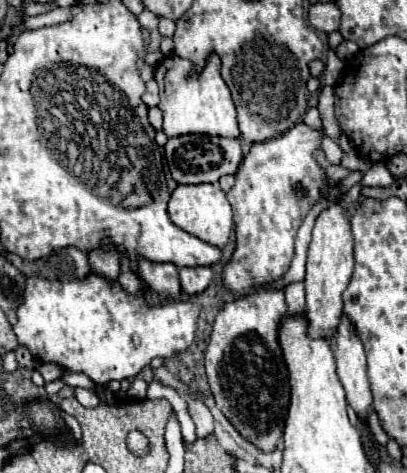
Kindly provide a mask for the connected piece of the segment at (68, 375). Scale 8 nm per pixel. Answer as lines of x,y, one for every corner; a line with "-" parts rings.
65,370
61,378
63,378
65,384
69,384
69,386
79,386
79,388
87,388
87,390
93,390
93,388
95,388
95,382
93,382
89,376
85,376
85,374
75,374
75,372

